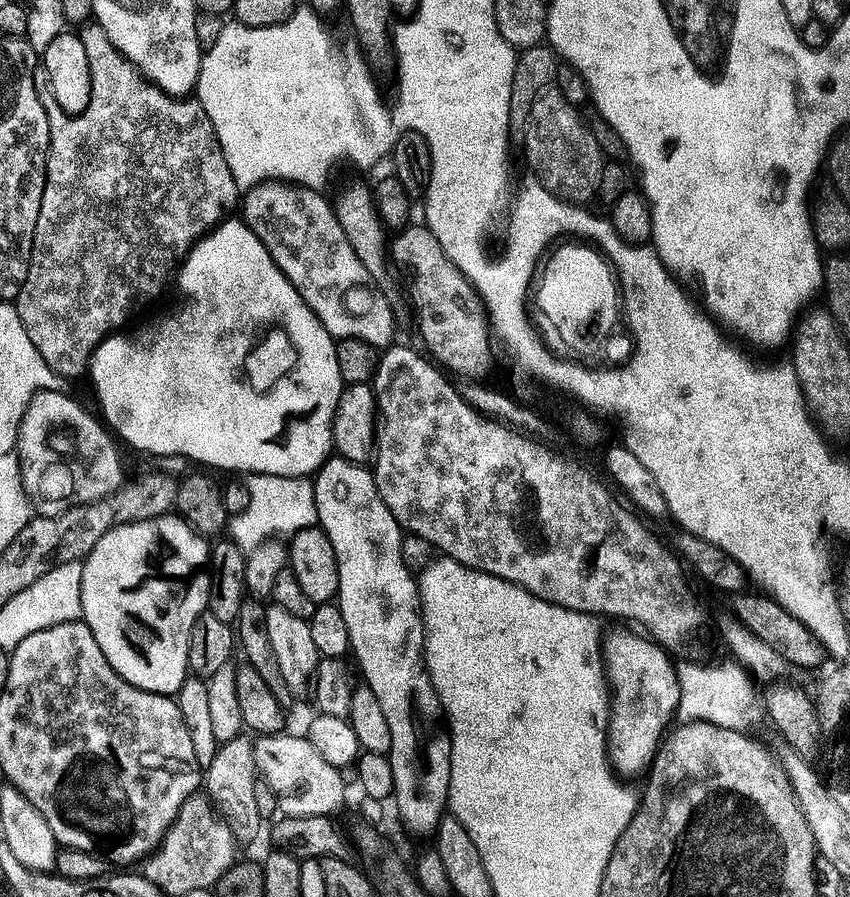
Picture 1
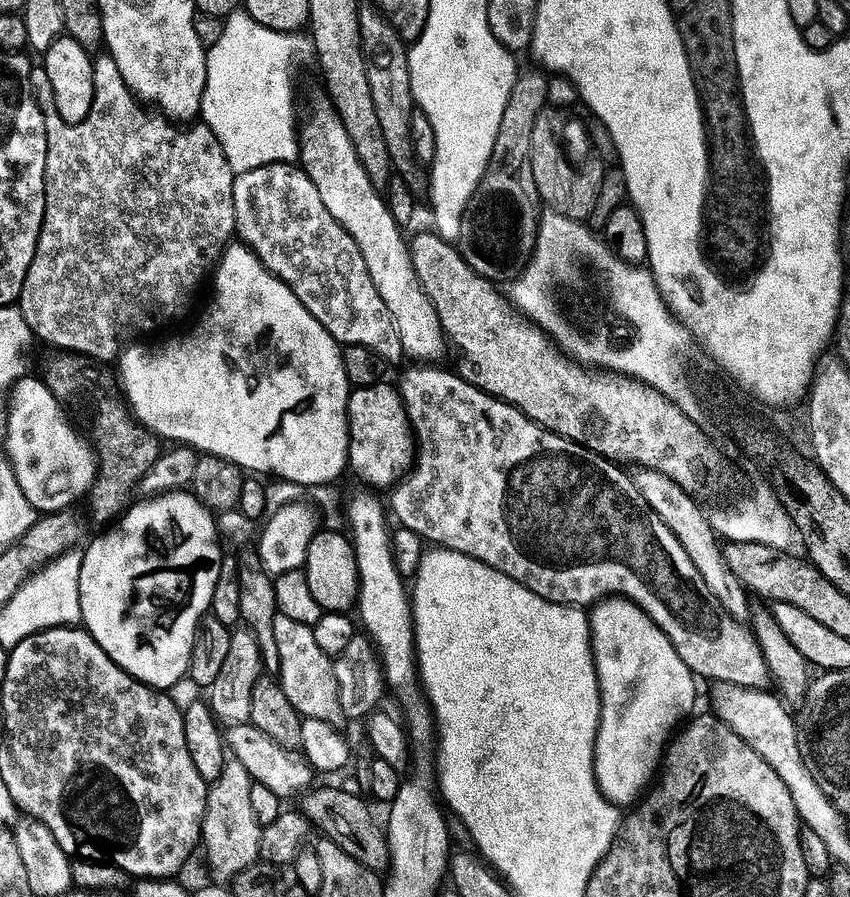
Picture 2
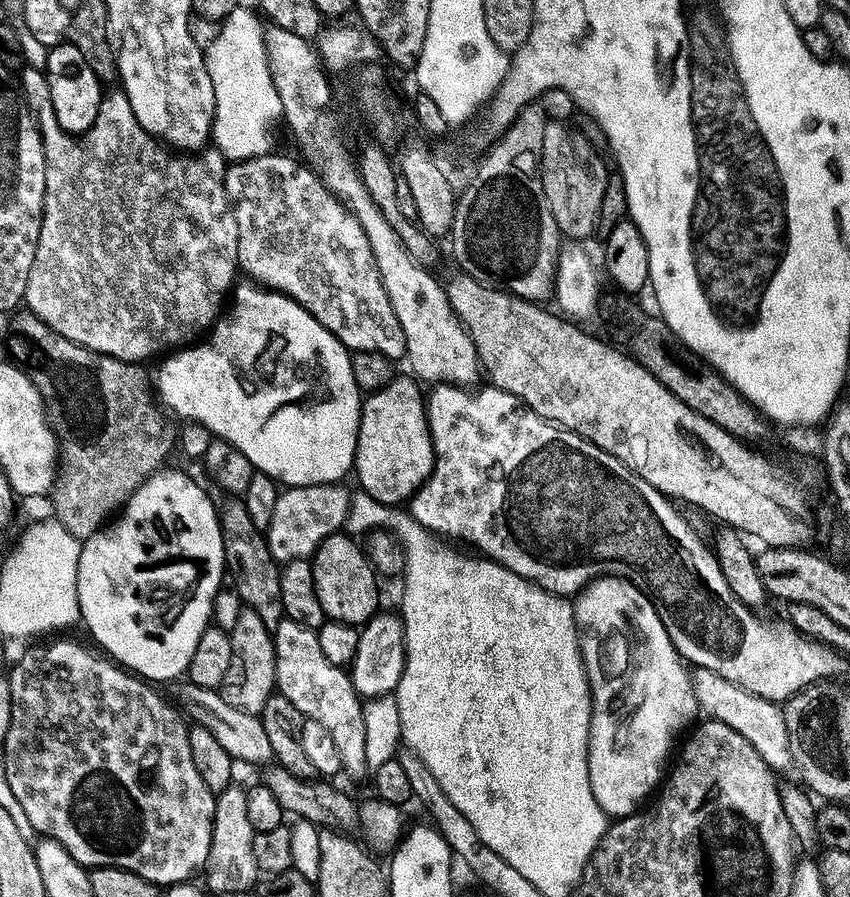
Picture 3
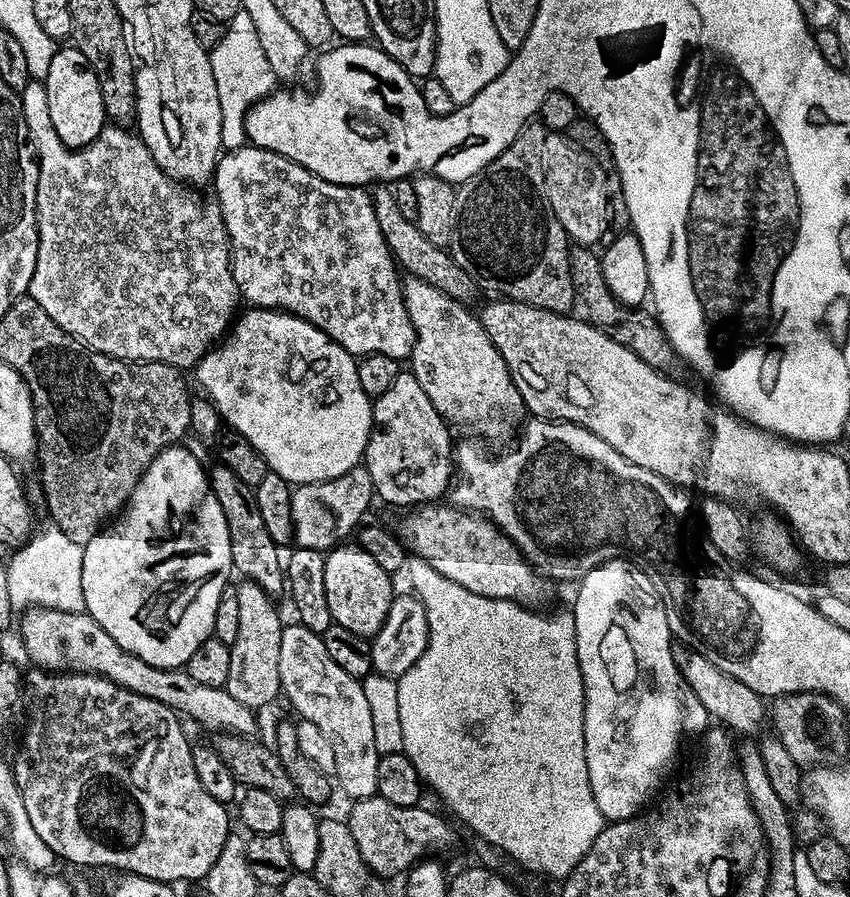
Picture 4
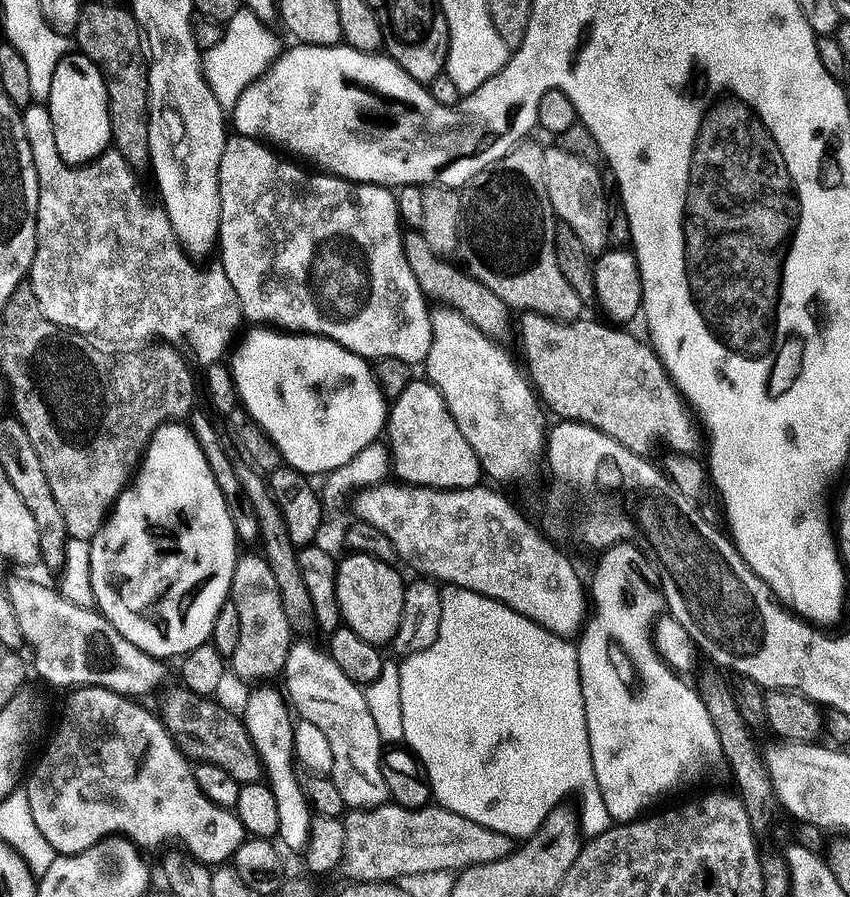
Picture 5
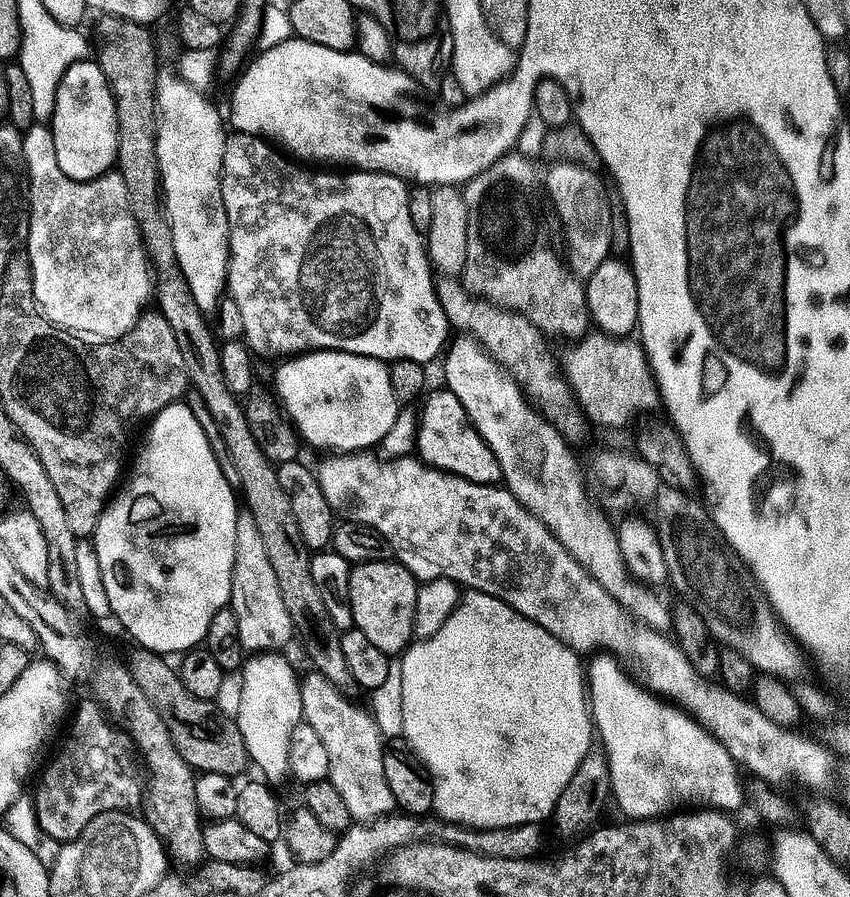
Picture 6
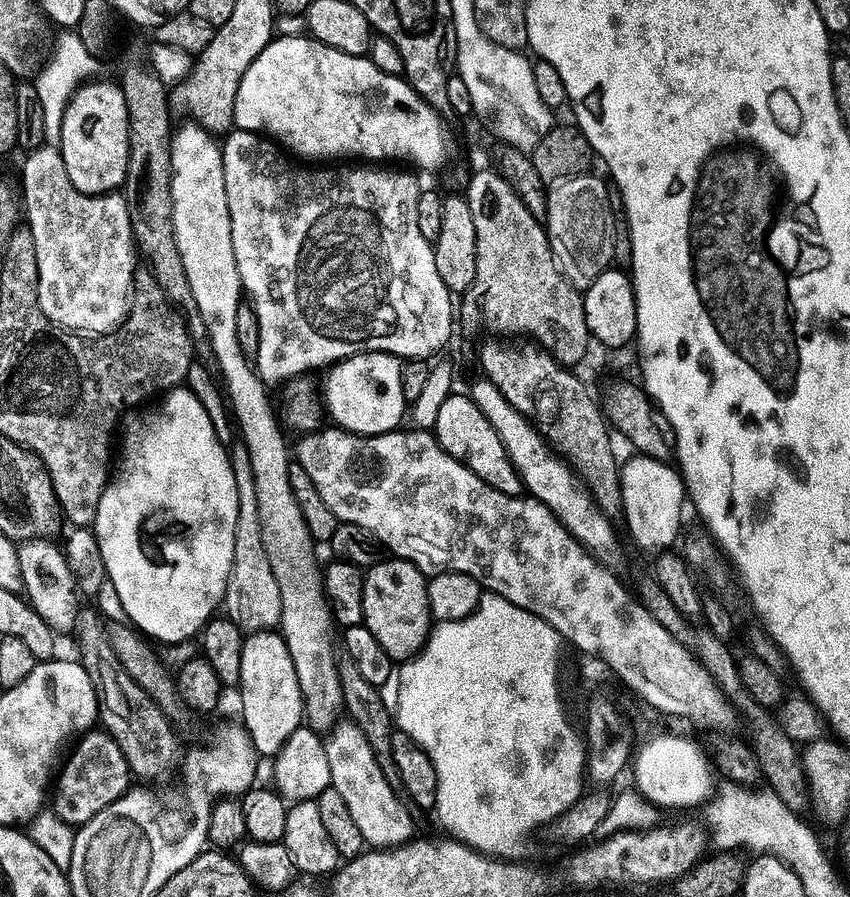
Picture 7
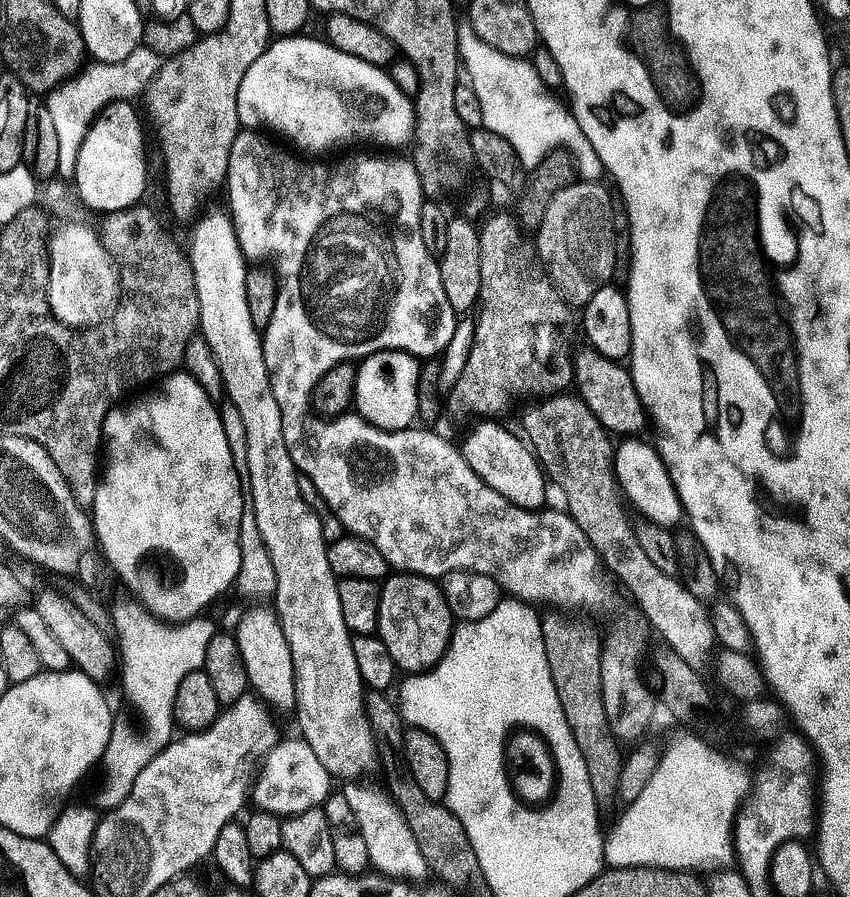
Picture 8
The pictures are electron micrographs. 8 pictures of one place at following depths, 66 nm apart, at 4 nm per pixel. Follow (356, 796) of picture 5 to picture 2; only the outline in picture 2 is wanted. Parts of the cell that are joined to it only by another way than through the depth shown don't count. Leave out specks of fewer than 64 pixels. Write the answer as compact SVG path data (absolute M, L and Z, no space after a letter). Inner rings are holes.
M279 615L275 621L275 634L281 660L278 680L283 686L286 698L290 699L290 704L305 719L326 721L341 727L346 719L339 701L339 686L333 670L333 661L318 645L314 629Z

